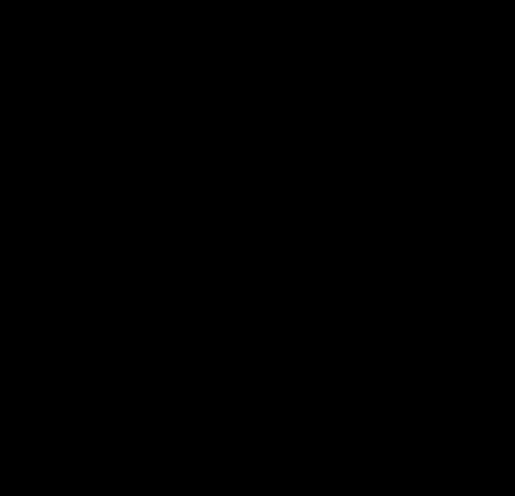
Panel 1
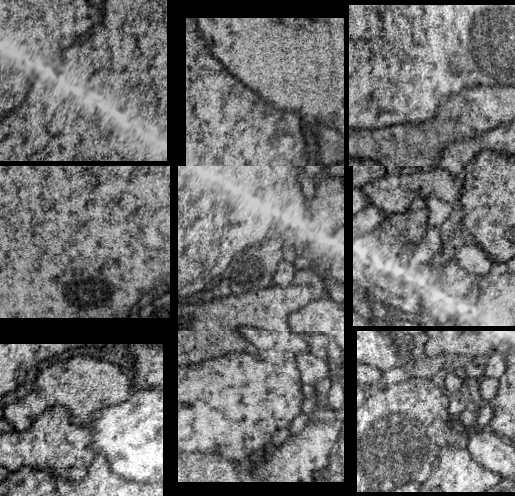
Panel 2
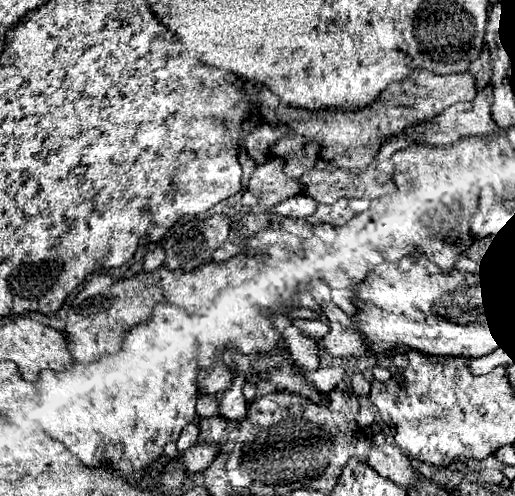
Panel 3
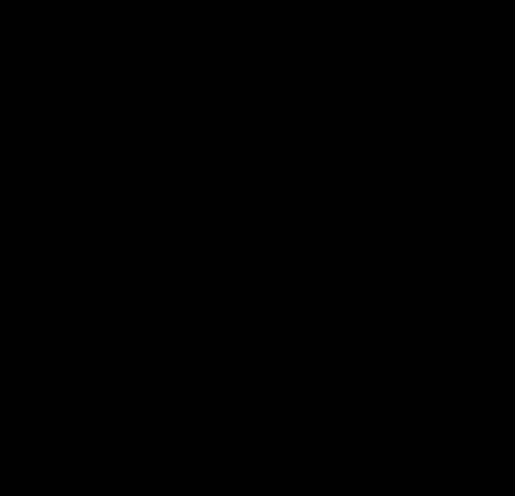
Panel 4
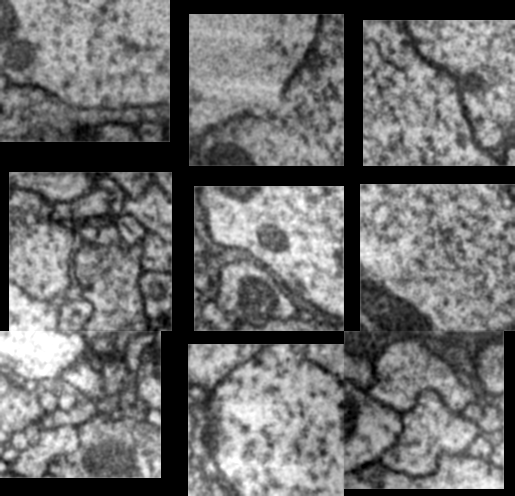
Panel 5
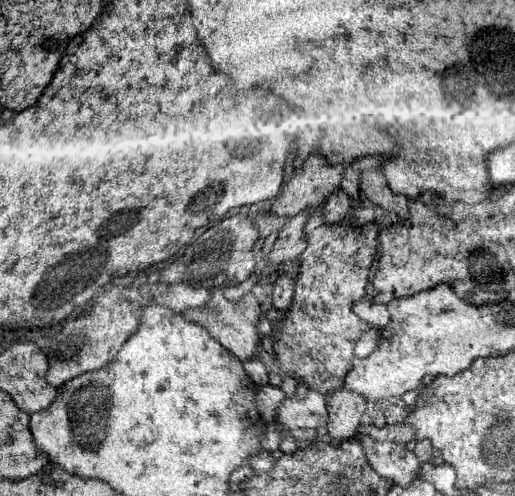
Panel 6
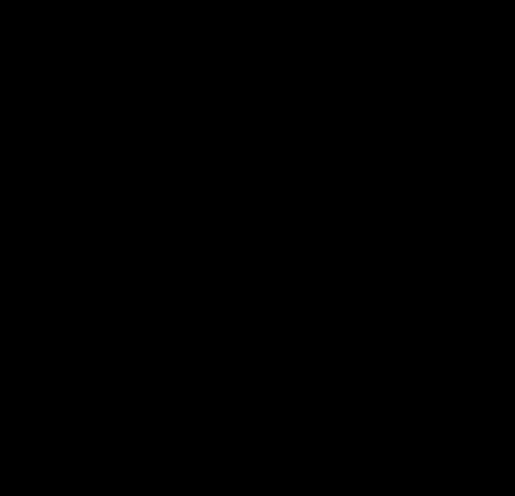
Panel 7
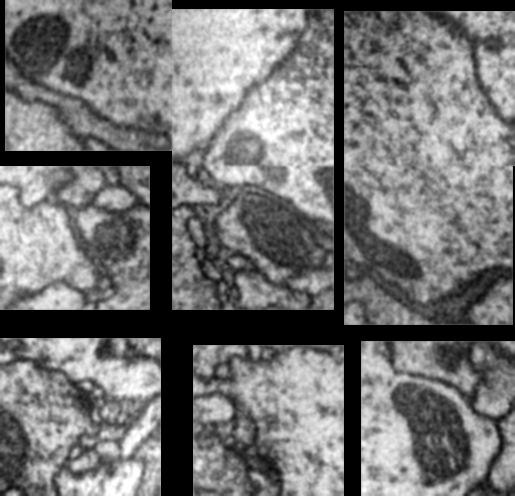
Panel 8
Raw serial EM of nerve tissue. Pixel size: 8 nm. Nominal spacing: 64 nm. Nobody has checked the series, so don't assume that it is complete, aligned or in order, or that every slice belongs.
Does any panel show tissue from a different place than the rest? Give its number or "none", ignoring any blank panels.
none

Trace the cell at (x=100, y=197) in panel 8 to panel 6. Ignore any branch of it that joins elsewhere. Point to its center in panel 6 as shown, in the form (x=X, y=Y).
(x=334, y=209)

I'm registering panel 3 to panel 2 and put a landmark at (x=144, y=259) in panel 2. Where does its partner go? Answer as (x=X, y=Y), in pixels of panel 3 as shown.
(x=81, y=243)

